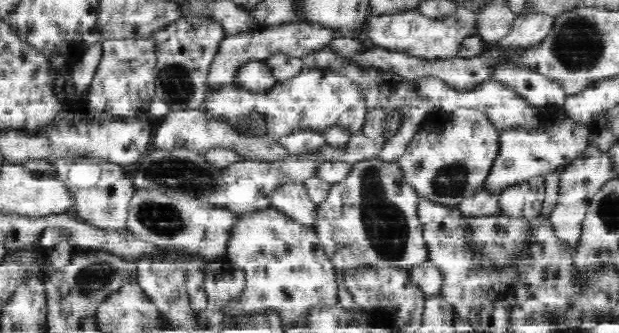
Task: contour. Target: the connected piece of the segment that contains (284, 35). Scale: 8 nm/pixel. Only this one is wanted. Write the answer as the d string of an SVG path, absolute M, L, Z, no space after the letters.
M299 22L274 27L266 26L260 32L240 32L235 35L226 35L220 43L218 52L210 66L210 72L208 72L208 90L206 90L204 103L212 89L222 85L234 84L238 69L246 62L251 60L265 61L273 53L278 52L302 59L304 56L308 56L310 52L326 46L330 39L336 37L340 37L338 31L320 25L308 25Z

